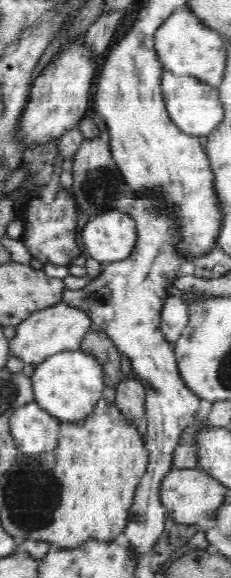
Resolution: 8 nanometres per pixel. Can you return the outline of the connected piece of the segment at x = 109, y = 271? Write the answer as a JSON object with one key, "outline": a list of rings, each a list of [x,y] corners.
{"outline":[[[134,197],[134,201],[130,205],[129,215],[136,220],[137,224],[137,242],[134,244],[133,253],[122,261],[104,265],[103,270],[93,280],[87,281],[84,288],[78,290],[65,288],[62,295],[63,302],[66,305],[86,313],[90,318],[93,331],[103,331],[104,334],[108,334],[108,338],[114,343],[116,350],[126,359],[131,360],[132,372],[136,374],[136,378],[139,379],[145,389],[144,422],[147,429],[145,447],[149,450],[149,462],[146,474],[142,477],[136,493],[134,493],[134,499],[128,513],[128,523],[124,529],[124,535],[126,535],[130,546],[136,548],[136,552],[138,552],[138,560],[141,558],[144,561],[144,557],[148,557],[154,543],[160,539],[168,518],[166,510],[162,507],[162,502],[159,501],[157,489],[162,484],[163,477],[172,470],[173,453],[180,444],[182,431],[190,423],[194,423],[195,416],[198,411],[201,411],[204,404],[201,397],[190,390],[188,385],[184,384],[174,354],[175,345],[164,340],[164,334],[159,328],[164,301],[170,296],[170,292],[166,292],[166,289],[173,287],[174,279],[178,279],[179,275],[189,270],[189,264],[185,259],[181,259],[173,251],[173,245],[179,236],[177,235],[177,223],[171,215],[167,215],[161,209],[161,203],[155,201],[153,197],[140,197],[140,199]]]}

